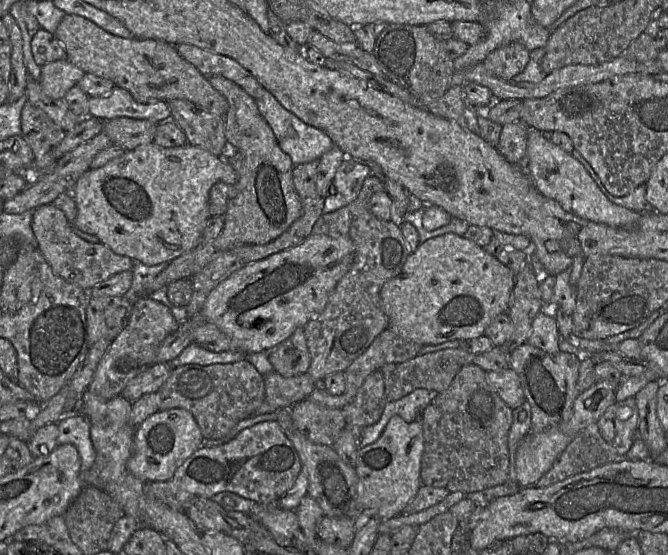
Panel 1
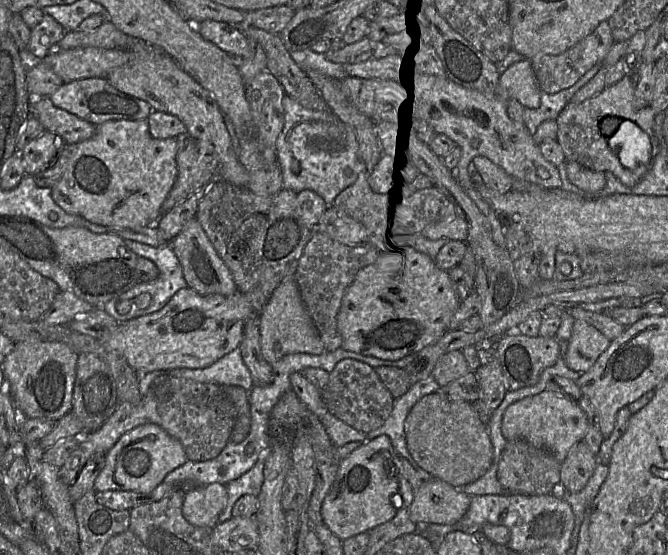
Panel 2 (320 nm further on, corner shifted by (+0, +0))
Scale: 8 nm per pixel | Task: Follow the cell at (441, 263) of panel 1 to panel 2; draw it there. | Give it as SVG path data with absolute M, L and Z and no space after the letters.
M401 244L391 252L382 252L374 263L362 268L346 289L337 316L341 348L384 360L399 360L437 342L449 331L450 320L460 301L448 271L437 265L435 256L420 245Z

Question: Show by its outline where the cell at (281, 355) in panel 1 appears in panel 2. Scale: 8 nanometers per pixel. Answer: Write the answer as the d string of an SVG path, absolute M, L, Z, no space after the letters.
M294 275L286 277L272 292L259 316L260 347L265 360L274 364L294 353L320 355L324 345L319 332L307 312Z

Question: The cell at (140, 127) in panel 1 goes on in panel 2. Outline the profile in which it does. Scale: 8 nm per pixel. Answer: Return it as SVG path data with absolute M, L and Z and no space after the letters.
M49 97L34 98L30 103L30 112L44 126L67 146L73 146L92 138L96 126L76 115L56 107Z

